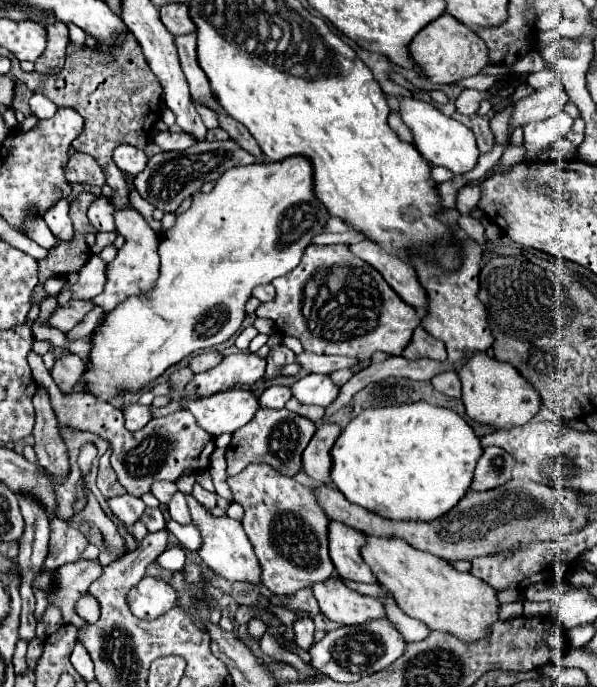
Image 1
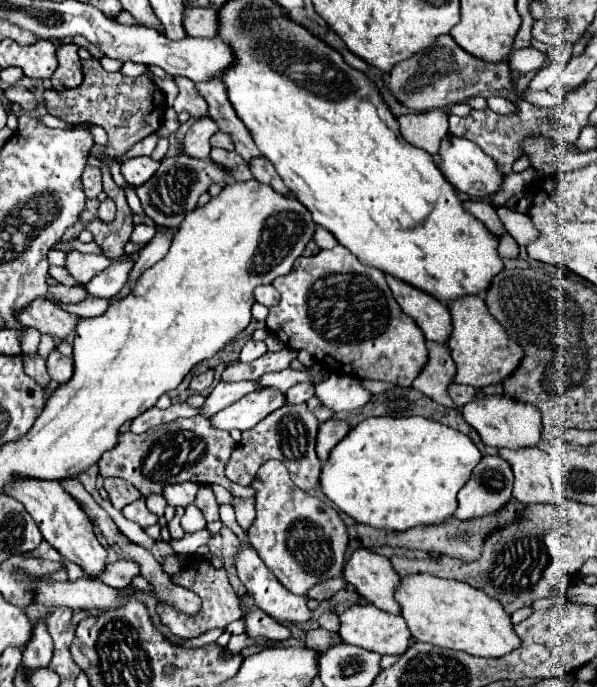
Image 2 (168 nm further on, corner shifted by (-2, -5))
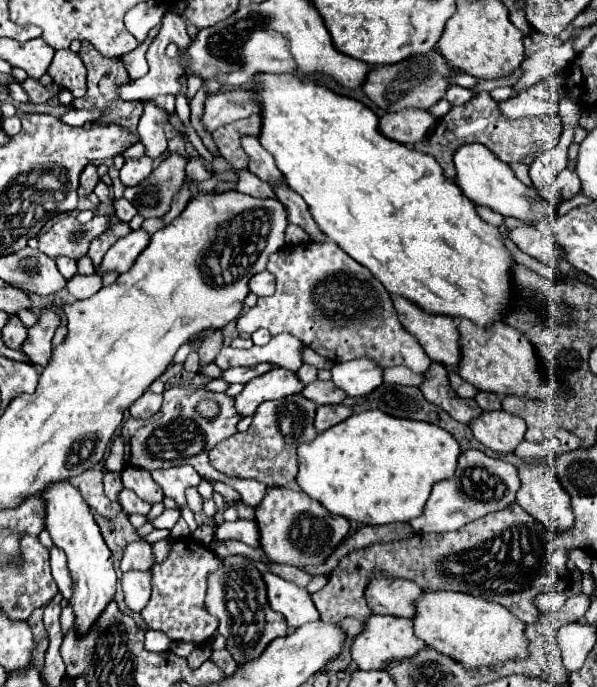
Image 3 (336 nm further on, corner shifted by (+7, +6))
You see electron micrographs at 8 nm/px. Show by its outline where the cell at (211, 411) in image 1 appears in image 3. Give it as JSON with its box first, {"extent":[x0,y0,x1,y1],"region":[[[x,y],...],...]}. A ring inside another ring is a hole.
{"extent":[236,368,304,416],"region":[[[272,368],[270,372],[250,380],[242,394],[236,396],[236,410],[240,416],[252,416],[252,412],[268,400],[286,398],[290,394],[300,394],[304,384],[298,380],[296,372],[286,368]]]}

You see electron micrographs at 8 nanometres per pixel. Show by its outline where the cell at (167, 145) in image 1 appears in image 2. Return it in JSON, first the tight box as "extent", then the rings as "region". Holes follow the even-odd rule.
{"extent":[183,117,219,159],"region":[[[203,117],[199,121],[195,121],[191,125],[191,129],[187,131],[185,139],[183,139],[183,153],[189,157],[199,157],[199,159],[207,159],[211,145],[209,145],[209,137],[219,131],[219,127],[209,119]]]}

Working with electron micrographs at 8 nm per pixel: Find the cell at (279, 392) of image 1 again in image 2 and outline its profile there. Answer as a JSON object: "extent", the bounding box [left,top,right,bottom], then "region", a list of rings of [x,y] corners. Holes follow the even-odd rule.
{"extent":[285,383,313,405],"region":[[[299,383],[295,387],[291,387],[287,393],[285,393],[285,399],[289,405],[295,405],[295,403],[305,403],[307,399],[313,397],[313,391],[311,391],[313,383]]]}

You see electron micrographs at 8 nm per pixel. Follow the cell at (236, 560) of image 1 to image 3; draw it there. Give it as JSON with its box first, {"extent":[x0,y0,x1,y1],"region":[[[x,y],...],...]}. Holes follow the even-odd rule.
{"extent":[264,572,320,630],"region":[[[272,572],[264,574],[264,580],[268,586],[268,602],[270,602],[272,610],[280,612],[286,618],[288,630],[296,630],[298,626],[302,626],[306,622],[320,620],[320,614],[314,608],[314,602],[310,600],[310,594],[304,588],[300,588]]]}

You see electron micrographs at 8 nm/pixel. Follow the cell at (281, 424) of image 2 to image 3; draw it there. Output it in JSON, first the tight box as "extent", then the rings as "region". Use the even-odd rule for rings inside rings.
{"extent":[210,394,316,486],"region":[[[302,394],[264,402],[254,412],[252,424],[246,432],[238,432],[210,450],[210,464],[228,476],[254,478],[266,486],[286,486],[298,472],[298,444],[316,438],[314,416],[316,404]]]}

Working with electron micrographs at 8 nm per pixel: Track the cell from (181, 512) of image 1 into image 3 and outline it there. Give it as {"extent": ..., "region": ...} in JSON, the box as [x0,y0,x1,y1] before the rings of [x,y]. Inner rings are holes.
{"extent":[150,510,180,530],"region":[[[164,510],[158,518],[150,520],[150,524],[154,528],[166,528],[166,530],[172,530],[172,526],[178,522],[180,518],[180,510]]]}

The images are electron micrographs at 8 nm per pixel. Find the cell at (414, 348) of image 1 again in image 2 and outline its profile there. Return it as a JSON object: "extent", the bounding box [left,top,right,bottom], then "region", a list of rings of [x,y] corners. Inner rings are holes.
{"extent":[413,341,457,409],"region":[[[427,341],[427,349],[429,349],[429,361],[413,381],[413,387],[441,405],[457,409],[447,395],[447,387],[455,377],[455,363],[451,359],[449,347],[443,343]]]}

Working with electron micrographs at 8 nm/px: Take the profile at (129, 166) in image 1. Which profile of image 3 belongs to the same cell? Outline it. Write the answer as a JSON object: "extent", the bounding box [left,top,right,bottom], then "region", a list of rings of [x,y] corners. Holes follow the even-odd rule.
{"extent":[120,156,154,186],"region":[[[142,156],[138,160],[126,160],[122,170],[120,170],[120,180],[124,182],[124,186],[138,186],[142,180],[146,180],[146,176],[150,176],[154,162],[148,156]]]}

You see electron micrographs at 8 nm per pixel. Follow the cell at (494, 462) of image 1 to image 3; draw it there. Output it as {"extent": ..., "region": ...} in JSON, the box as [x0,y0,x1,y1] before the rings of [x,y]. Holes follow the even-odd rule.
{"extent":[408,450,520,534],"region":[[[466,450],[458,458],[458,468],[454,472],[454,478],[450,476],[434,484],[432,494],[424,506],[424,512],[418,518],[410,520],[408,524],[416,534],[458,530],[464,524],[478,520],[490,512],[508,508],[510,504],[516,502],[518,490],[520,490],[520,478],[512,464],[500,458],[490,458],[480,450]]]}

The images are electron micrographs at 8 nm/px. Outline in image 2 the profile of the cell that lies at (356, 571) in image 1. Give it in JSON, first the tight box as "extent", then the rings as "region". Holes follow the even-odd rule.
{"extent":[343,547,399,613],"region":[[[357,547],[345,561],[343,579],[351,583],[369,603],[383,611],[399,613],[399,605],[393,597],[399,585],[399,575],[391,561],[367,547]]]}

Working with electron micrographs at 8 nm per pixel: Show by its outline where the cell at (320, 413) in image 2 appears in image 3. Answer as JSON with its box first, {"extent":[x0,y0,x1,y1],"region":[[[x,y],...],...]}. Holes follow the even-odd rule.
{"extent":[302,380,346,404],"region":[[[314,380],[312,384],[306,384],[302,392],[308,400],[320,404],[340,404],[346,398],[346,392],[334,386],[334,382],[324,382],[324,380]]]}

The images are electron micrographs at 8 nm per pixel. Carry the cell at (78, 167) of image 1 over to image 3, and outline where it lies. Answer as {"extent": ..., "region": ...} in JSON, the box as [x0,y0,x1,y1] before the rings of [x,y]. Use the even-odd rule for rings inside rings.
{"extent":[80,164,98,196],"region":[[[88,164],[80,176],[80,196],[88,196],[92,194],[94,186],[98,184],[98,174],[96,174],[96,166],[94,164]]]}

